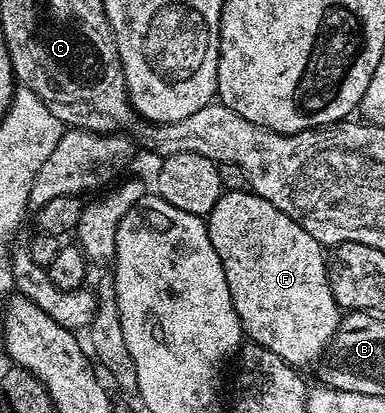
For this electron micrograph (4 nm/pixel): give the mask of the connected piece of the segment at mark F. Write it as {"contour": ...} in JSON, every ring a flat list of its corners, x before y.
{"contour":[[224,191,206,216,206,224,210,235,210,243,214,243,214,251,218,251,218,259,222,263,222,271,226,271,226,287,230,287,230,299,238,311,240,328,246,334,247,340,253,345,266,347,266,351,274,351,274,355,278,355,286,364,293,367,312,365,319,357,321,360,325,356,326,350,336,340,336,332,340,326,342,316,342,310,336,304,332,289,328,285,328,261,326,260,325,246,316,241,314,235,310,235,310,231,306,231,297,221,290,219,290,215,278,211,278,207,274,207,272,201,262,199,258,194,251,191,246,193,242,191]]}

